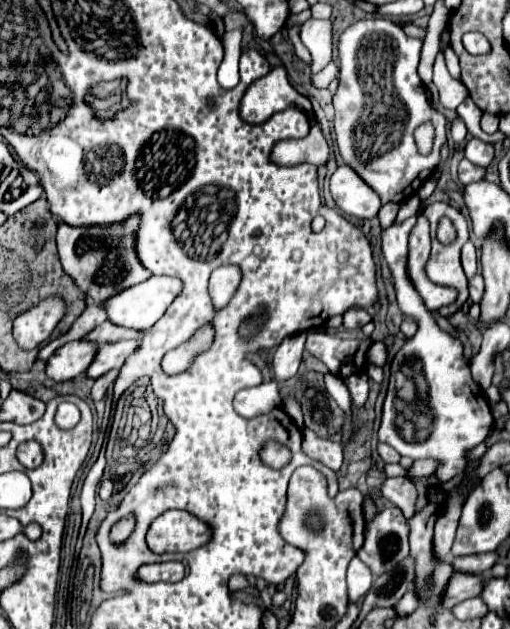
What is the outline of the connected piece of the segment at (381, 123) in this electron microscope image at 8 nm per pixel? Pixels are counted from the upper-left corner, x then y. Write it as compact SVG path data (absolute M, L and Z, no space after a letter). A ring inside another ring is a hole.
M366 18L350 28L340 36L338 52L340 52L340 84L334 94L334 128L336 128L336 142L340 148L340 156L344 164L354 168L360 178L380 196L382 204L388 202L404 202L412 194L420 190L420 186L426 182L426 178L434 172L440 160L440 146L446 142L446 118L434 118L434 110L430 110L430 104L426 100L426 88L422 80L416 74L418 60L420 60L420 48L422 42L416 38L410 38L404 34L402 26L386 20L386 18ZM432 120L436 128L434 136L434 148L428 156L418 154L414 144L414 130L426 122Z

